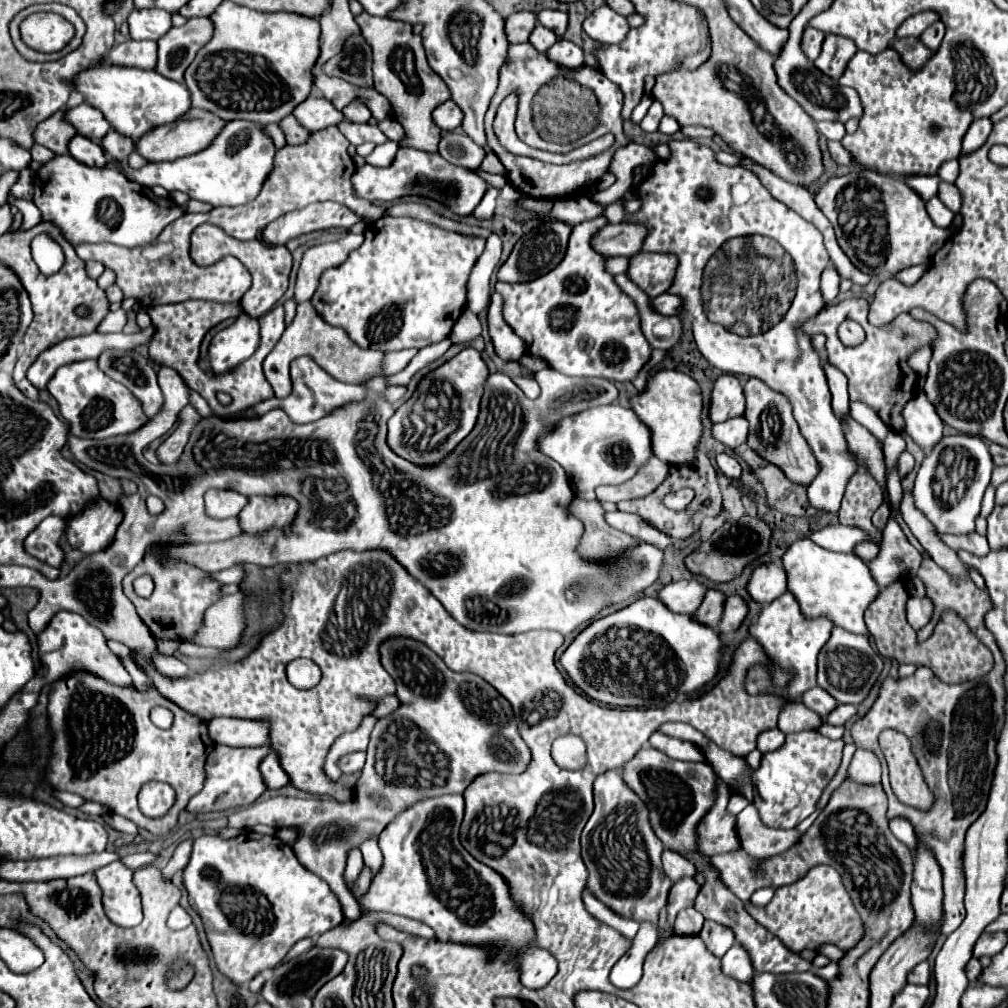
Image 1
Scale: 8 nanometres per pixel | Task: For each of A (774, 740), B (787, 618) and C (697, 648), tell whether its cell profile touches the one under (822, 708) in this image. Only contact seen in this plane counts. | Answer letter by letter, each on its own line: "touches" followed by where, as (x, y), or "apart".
A: apart
B: touches (807, 690)
C: apart

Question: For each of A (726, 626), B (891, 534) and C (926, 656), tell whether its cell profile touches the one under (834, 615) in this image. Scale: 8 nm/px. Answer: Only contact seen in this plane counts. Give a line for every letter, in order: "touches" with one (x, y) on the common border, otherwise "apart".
A: apart
B: touches (872, 575)
C: touches (865, 611)

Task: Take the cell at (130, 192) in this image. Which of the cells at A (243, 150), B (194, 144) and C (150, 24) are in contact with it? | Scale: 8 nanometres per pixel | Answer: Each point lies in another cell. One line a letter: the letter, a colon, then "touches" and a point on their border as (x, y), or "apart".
A: touches (134, 180)
B: apart
C: apart

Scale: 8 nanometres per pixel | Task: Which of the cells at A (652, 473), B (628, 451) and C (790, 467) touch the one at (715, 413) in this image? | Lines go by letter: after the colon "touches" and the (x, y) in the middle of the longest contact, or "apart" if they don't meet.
A: apart
B: apart
C: touches (744, 398)

